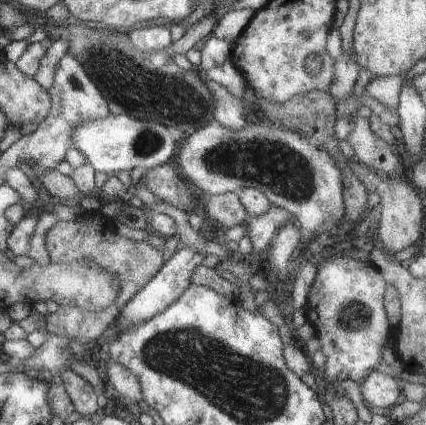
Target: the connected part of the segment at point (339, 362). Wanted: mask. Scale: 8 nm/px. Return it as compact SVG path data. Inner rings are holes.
M335 252L318 262L316 278L303 309L326 357L322 376L328 384L344 372L350 380L362 386L375 366L382 362L382 350L395 332L384 308L386 287L379 268L370 261L360 262Z

